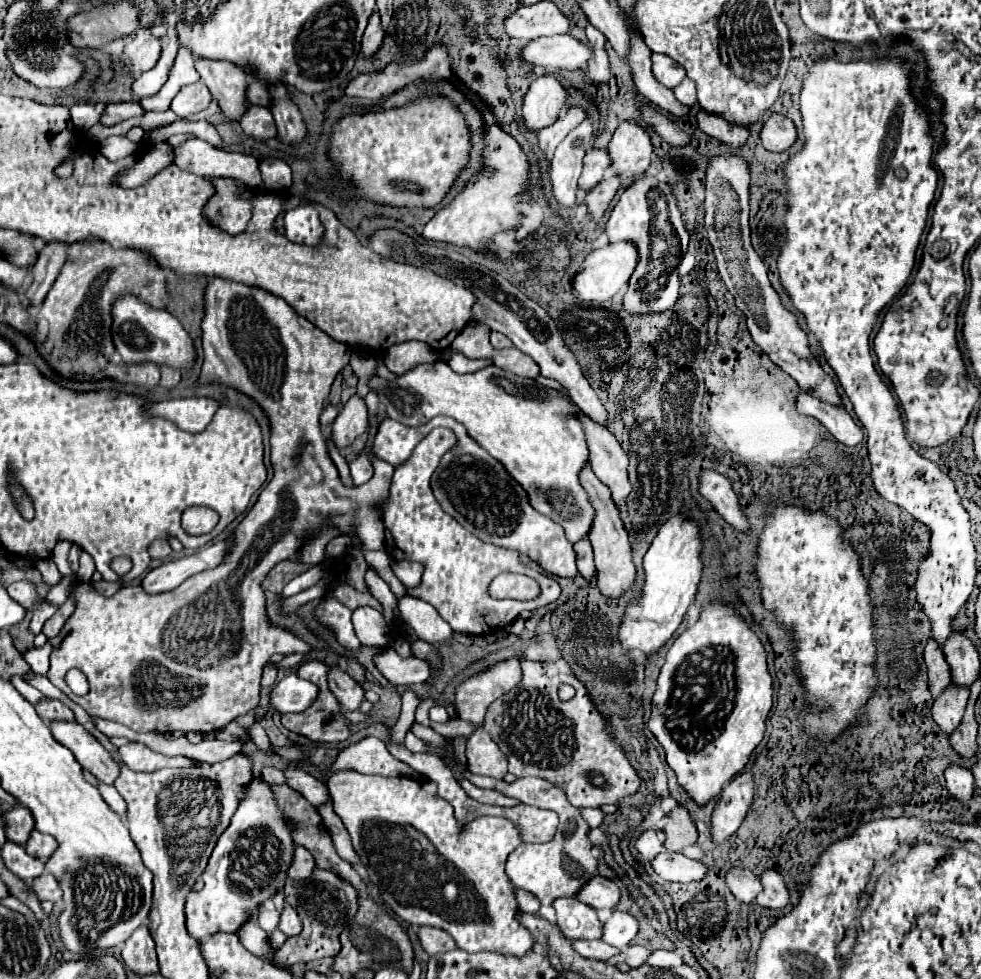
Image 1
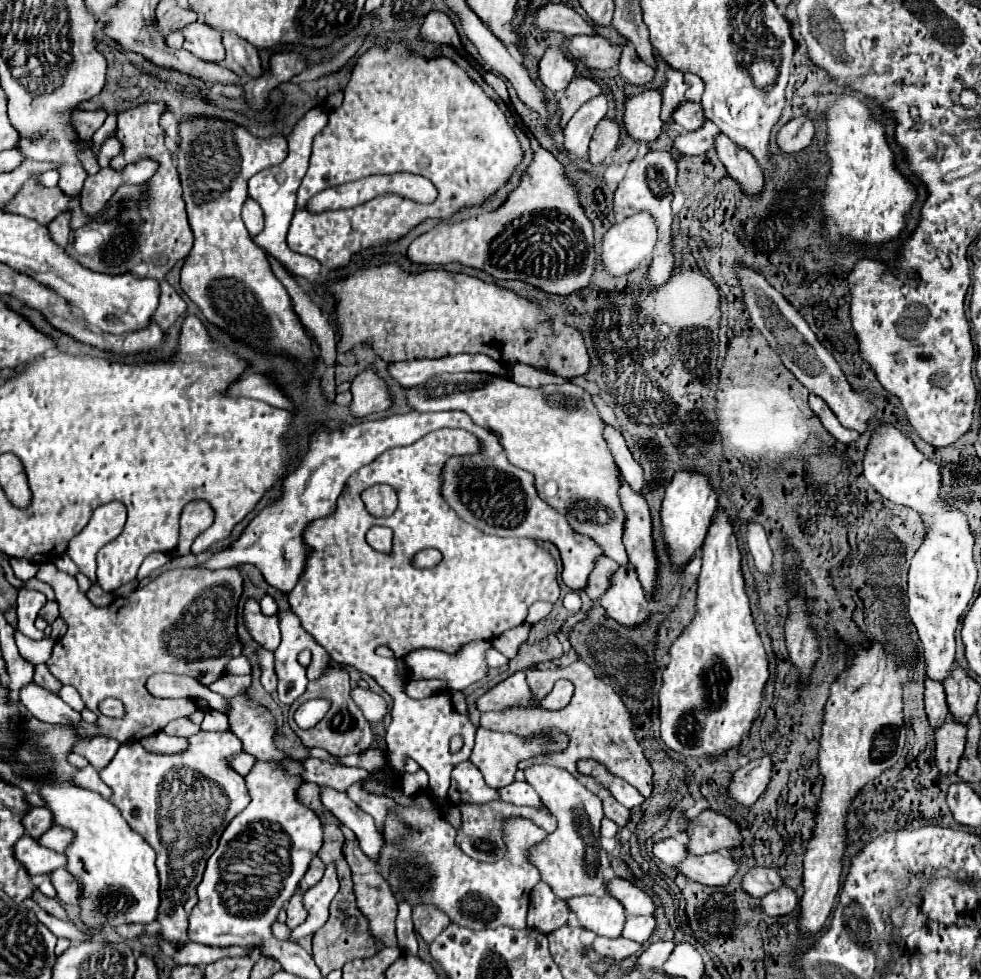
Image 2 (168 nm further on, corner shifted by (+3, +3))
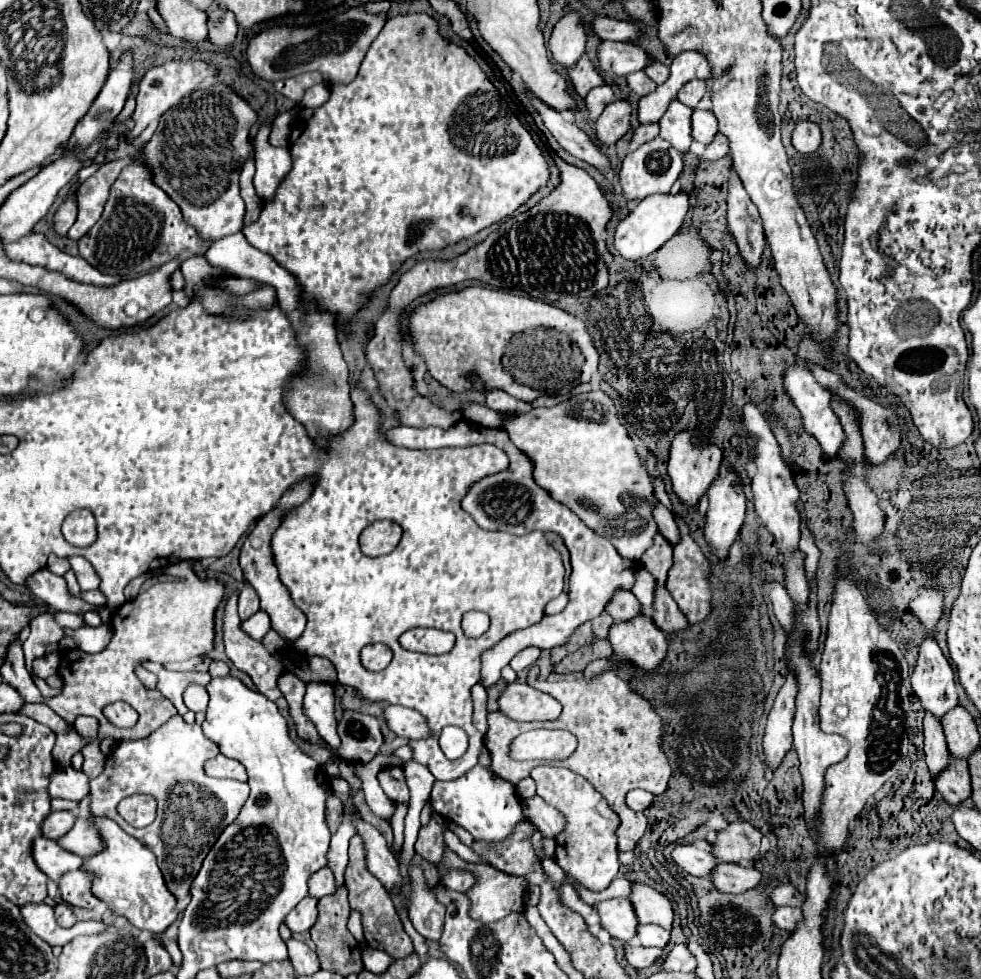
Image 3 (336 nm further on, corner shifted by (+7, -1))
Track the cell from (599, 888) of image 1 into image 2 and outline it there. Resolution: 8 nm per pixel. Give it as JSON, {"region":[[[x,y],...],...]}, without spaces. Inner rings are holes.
{"region":[[[612,879],[606,883],[606,887],[610,889],[610,895],[614,895],[626,909],[626,913],[630,915],[654,915],[656,905],[654,899],[642,891],[640,887],[636,887],[634,883],[630,883],[628,879]]]}

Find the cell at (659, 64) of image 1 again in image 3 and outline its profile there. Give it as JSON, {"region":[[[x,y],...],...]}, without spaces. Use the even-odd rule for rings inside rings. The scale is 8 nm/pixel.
{"region":[[[674,99],[670,107],[666,109],[666,113],[662,115],[662,119],[658,121],[660,137],[668,141],[674,149],[678,149],[680,153],[686,153],[692,143],[690,115],[692,115],[692,109]]]}

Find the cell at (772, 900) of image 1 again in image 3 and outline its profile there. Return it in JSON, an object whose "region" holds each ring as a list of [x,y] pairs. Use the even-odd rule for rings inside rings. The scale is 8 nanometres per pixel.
{"region":[[[788,905],[774,907],[774,913],[772,913],[774,925],[780,929],[786,929],[786,931],[794,929],[794,925],[798,923],[798,917],[802,917],[800,907],[788,907]]]}

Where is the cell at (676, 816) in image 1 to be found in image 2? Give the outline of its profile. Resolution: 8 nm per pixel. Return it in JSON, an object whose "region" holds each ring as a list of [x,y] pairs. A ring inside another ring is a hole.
{"region":[[[706,811],[706,813],[700,813],[700,817],[690,819],[688,835],[692,839],[688,845],[688,851],[692,855],[730,851],[742,845],[738,823],[714,811]]]}

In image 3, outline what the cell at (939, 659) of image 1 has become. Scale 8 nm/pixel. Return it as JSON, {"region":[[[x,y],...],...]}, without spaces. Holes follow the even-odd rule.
{"region":[[[926,711],[924,717],[924,753],[932,777],[946,767],[946,759],[950,757],[942,723],[930,711]]]}

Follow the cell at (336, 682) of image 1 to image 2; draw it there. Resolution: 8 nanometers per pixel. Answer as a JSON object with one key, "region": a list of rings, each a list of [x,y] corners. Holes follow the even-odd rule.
{"region":[[[352,689],[352,699],[356,701],[356,705],[362,709],[364,717],[370,721],[370,723],[378,723],[378,721],[384,721],[392,707],[388,707],[388,703],[384,701],[384,697],[372,693],[372,691],[366,691],[366,689]]]}

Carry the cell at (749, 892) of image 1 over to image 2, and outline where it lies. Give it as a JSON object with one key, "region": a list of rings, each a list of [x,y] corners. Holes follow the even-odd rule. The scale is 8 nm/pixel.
{"region":[[[770,867],[750,869],[742,881],[744,891],[750,893],[752,897],[764,897],[766,893],[772,893],[782,885],[784,885],[782,877],[776,873],[776,869],[770,869]]]}

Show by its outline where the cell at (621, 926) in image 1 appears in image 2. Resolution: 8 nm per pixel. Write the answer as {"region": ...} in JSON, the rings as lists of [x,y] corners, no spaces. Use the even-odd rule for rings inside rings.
{"region":[[[628,917],[622,935],[632,941],[646,943],[650,939],[650,935],[654,933],[654,929],[656,929],[654,917]]]}

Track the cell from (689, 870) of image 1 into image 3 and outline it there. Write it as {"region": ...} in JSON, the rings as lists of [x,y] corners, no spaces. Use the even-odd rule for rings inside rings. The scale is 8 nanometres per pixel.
{"region":[[[718,863],[710,873],[714,887],[724,893],[744,893],[746,889],[756,887],[760,877],[762,875],[754,867],[742,867],[736,863]]]}

